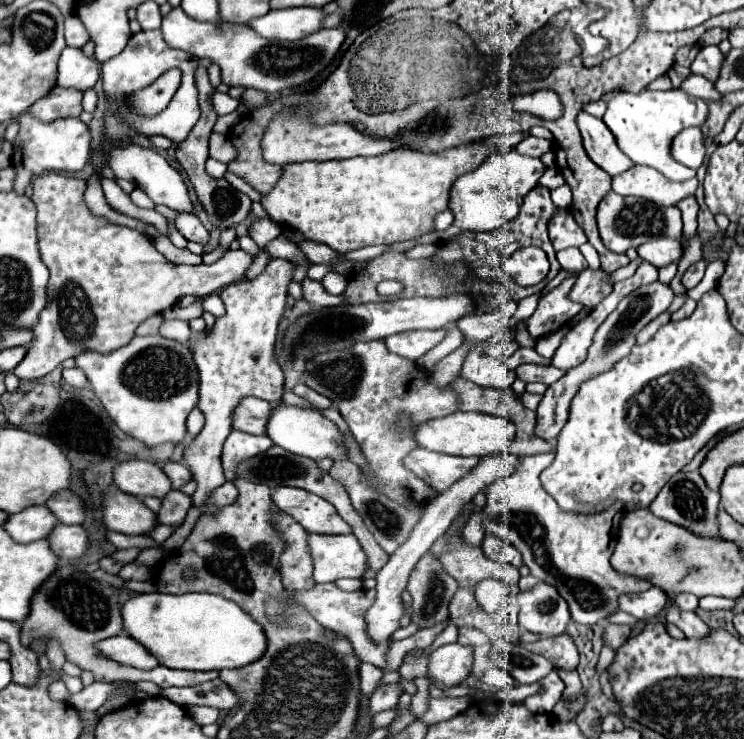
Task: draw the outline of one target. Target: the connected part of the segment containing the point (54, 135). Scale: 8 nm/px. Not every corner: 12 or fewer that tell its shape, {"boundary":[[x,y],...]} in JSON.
{"boundary":[[18,117],[14,191],[35,175],[80,171],[92,137],[80,119]]}

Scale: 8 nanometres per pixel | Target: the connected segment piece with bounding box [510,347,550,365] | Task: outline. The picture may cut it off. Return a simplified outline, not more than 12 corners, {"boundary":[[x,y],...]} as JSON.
{"boundary":[[520,347],[510,359],[520,363],[548,365],[548,359],[540,357],[536,349]]}

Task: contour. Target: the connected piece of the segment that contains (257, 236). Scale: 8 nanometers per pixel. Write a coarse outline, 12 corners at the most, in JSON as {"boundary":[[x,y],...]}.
{"boundary":[[270,217],[254,221],[250,237],[260,249],[282,233]]}

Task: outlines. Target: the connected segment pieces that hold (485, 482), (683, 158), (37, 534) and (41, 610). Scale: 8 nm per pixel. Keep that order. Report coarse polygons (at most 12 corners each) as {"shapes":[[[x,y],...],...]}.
{"shapes":[[[512,453],[484,457],[424,515],[376,575],[366,633],[384,643],[404,615],[400,593],[416,561],[466,503],[520,463]],[[702,131],[678,133],[672,157],[698,169],[706,159]],[[46,505],[10,515],[4,529],[18,543],[38,541],[58,525]],[[72,565],[38,589],[22,645],[58,639],[96,681],[190,687],[218,671],[142,671],[96,643],[122,631],[116,593]]]}

